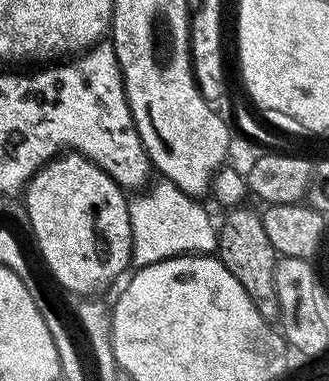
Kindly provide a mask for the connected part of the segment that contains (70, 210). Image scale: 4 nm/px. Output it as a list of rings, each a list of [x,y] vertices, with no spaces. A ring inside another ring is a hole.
[[[65,152],[51,159],[23,191],[25,210],[29,213],[29,226],[37,237],[41,258],[49,265],[53,278],[65,290],[76,296],[97,296],[105,290],[125,269],[130,269],[133,260],[129,202],[126,191],[103,172],[91,160],[79,153]]]

